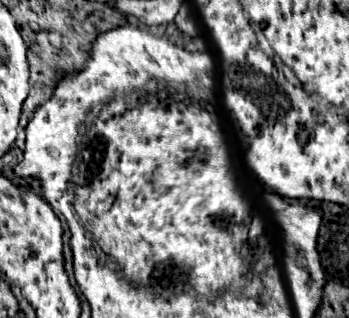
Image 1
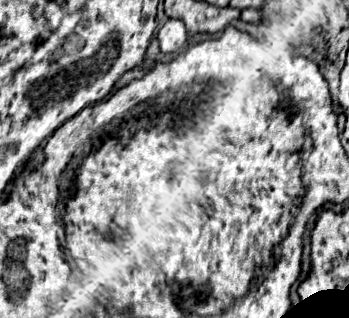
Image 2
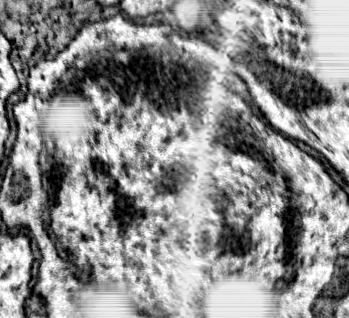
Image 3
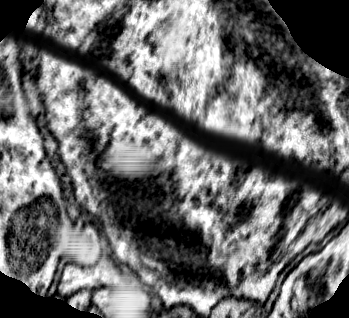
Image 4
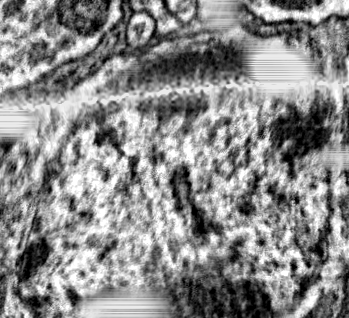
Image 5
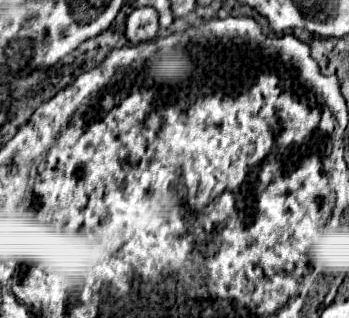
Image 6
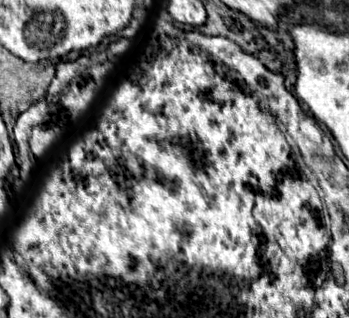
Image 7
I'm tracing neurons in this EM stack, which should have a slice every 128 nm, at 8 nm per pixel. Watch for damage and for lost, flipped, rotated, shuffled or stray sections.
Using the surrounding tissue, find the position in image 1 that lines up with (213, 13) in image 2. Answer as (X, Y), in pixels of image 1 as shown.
(157, 4)

